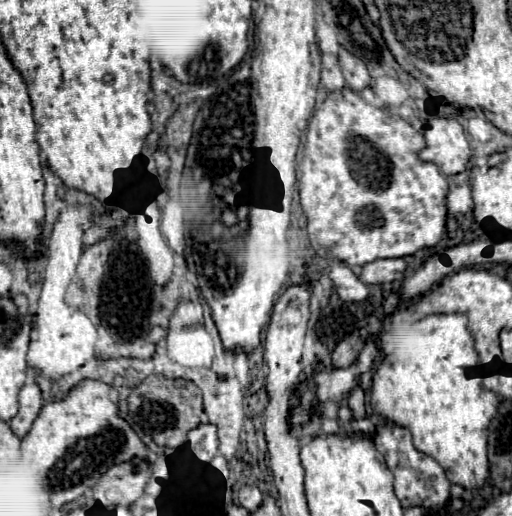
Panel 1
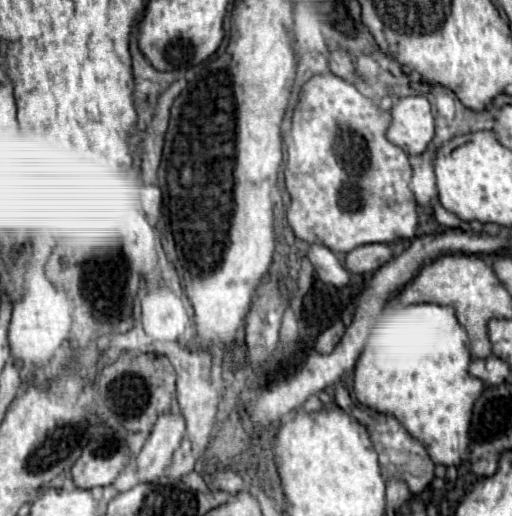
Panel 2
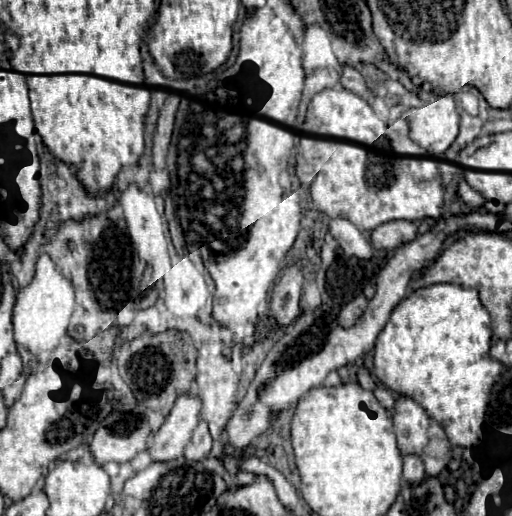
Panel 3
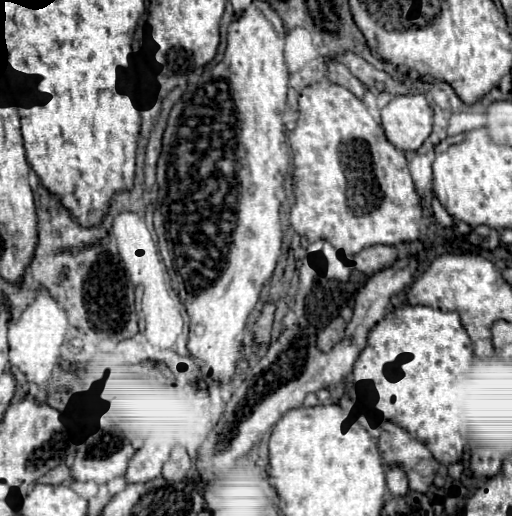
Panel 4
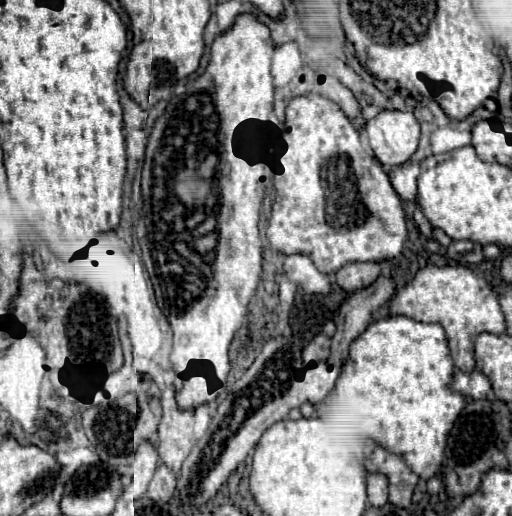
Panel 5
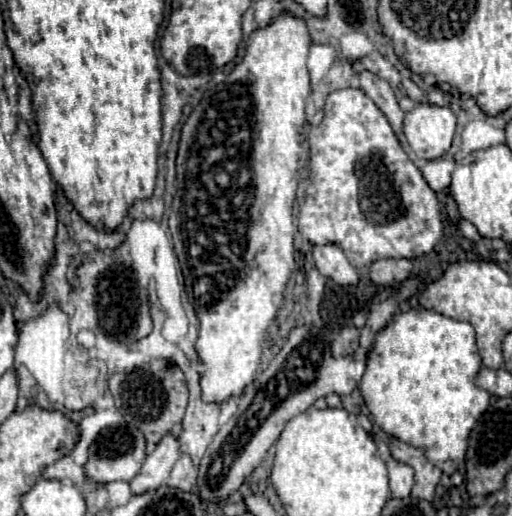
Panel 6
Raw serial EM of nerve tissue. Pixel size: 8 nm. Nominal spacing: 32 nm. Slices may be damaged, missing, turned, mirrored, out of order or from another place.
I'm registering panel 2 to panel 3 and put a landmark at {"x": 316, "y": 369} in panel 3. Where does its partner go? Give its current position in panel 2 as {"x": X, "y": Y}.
{"x": 296, "y": 393}

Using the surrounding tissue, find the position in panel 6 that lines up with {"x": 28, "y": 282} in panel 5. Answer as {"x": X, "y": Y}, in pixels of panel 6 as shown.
{"x": 58, "y": 243}

